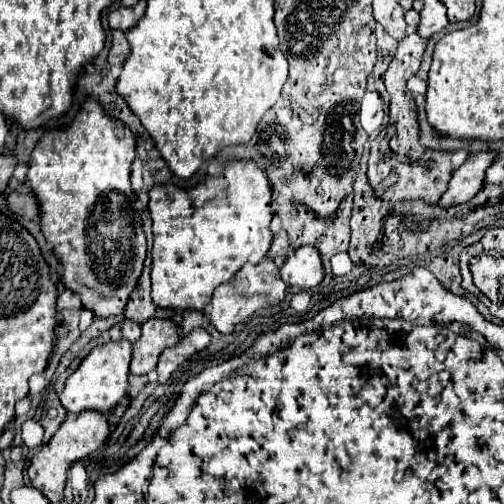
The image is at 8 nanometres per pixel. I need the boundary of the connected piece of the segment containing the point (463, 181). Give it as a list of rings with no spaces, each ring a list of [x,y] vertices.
[[[477,153],[467,157],[467,161],[453,171],[447,191],[439,199],[439,207],[453,207],[471,201],[483,187],[483,177],[487,167],[495,161],[495,153]]]

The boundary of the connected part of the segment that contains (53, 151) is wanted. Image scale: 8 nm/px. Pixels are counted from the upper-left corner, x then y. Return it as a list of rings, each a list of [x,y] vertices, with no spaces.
[[[87,99],[81,107],[81,111],[77,113],[77,117],[73,119],[73,123],[65,129],[53,129],[53,131],[47,131],[33,155],[31,155],[31,165],[29,165],[29,173],[27,173],[27,179],[29,179],[29,185],[31,185],[31,193],[37,197],[37,203],[39,203],[39,223],[41,223],[41,231],[47,239],[47,243],[53,245],[53,253],[59,257],[61,261],[61,267],[63,267],[63,273],[61,273],[61,283],[77,293],[81,297],[81,305],[85,309],[91,309],[95,313],[95,317],[115,317],[115,315],[121,315],[125,305],[127,305],[127,299],[131,295],[131,291],[137,287],[137,281],[141,277],[141,271],[143,271],[143,261],[145,261],[145,251],[147,251],[147,241],[145,241],[145,233],[143,233],[143,225],[141,225],[141,219],[139,219],[139,213],[135,209],[135,193],[131,189],[131,181],[129,181],[129,175],[131,175],[131,163],[135,159],[135,137],[133,133],[123,125],[123,121],[119,119],[113,119],[111,115],[105,113],[105,109],[95,101],[95,99]]]

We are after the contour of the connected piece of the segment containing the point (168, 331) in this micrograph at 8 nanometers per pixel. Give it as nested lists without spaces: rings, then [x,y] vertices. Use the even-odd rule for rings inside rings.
[[[149,319],[141,325],[141,337],[133,345],[133,357],[129,371],[131,375],[147,375],[155,369],[163,349],[177,345],[179,331],[173,321],[167,319]]]

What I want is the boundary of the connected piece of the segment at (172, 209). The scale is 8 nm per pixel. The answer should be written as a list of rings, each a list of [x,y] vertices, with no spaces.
[[[247,159],[225,165],[219,177],[207,175],[195,189],[179,189],[175,185],[155,185],[149,191],[149,211],[153,219],[153,303],[163,309],[195,309],[205,311],[211,303],[215,287],[227,283],[247,261],[259,263],[265,259],[273,241],[269,223],[271,215],[271,189],[267,175],[253,167]]]

